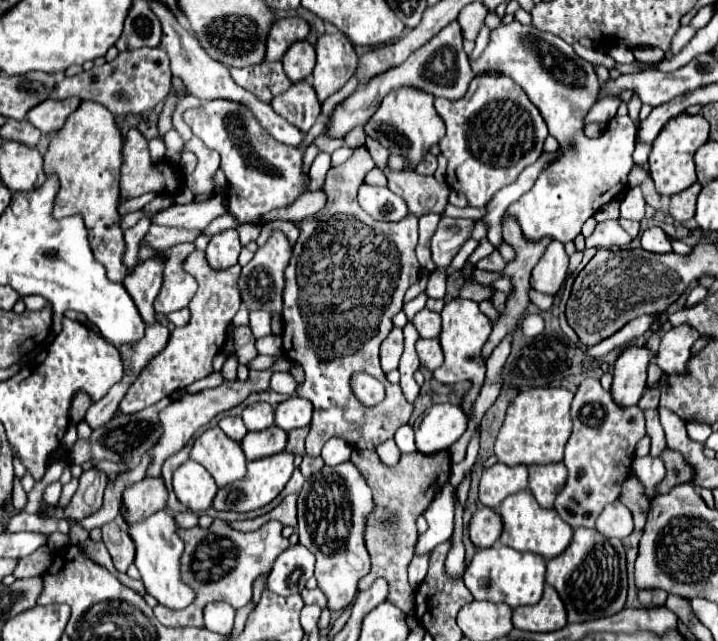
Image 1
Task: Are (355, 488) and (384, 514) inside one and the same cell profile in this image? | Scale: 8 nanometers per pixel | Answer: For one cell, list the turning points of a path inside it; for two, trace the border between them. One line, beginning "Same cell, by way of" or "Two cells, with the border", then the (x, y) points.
Two cells, with the border (350, 461), (366, 480), (375, 501), (375, 511), (367, 518), (367, 529), (364, 535), (365, 544), (370, 554), (370, 567)

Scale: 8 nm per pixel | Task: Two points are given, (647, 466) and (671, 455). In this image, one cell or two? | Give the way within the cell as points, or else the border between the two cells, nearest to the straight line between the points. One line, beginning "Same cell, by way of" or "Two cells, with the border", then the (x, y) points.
Two cells, with the border (658, 495), (657, 488), (660, 486), (660, 483), (665, 479), (665, 476), (667, 475), (665, 463), (661, 460), (661, 457)

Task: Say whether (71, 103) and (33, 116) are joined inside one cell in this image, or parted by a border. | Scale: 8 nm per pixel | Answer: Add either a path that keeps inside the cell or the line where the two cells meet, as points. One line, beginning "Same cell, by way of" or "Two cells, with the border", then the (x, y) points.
Same cell, by way of (53, 112)

